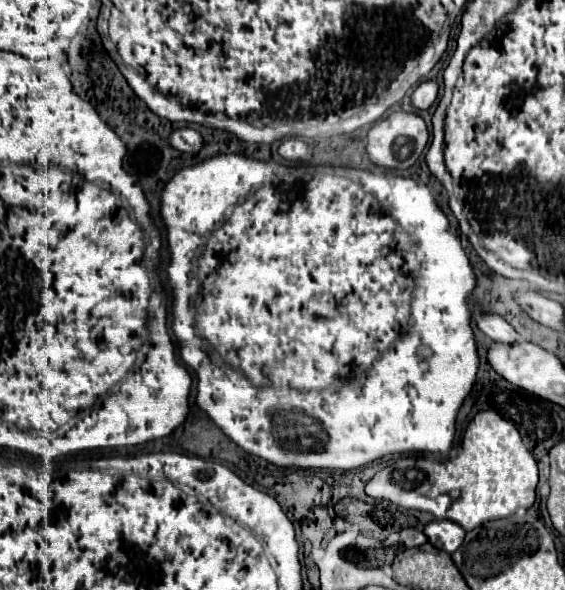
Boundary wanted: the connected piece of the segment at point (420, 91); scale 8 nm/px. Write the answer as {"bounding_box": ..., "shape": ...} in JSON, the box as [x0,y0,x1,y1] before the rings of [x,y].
{"bounding_box":[411,81,437,111],"shape":[[[423,81],[411,95],[411,105],[415,111],[429,109],[437,99],[437,83],[435,81]]]}

